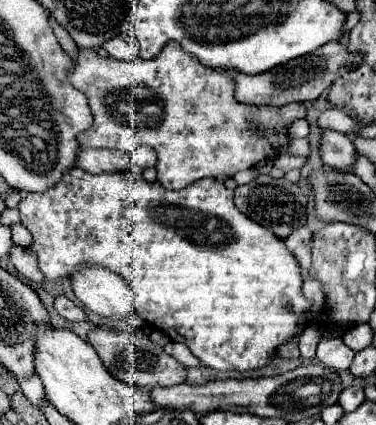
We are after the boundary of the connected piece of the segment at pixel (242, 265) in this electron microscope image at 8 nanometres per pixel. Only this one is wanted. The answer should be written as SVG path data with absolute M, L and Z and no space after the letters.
M74 166L74 168L68 168L62 174L60 182L56 186L52 186L50 190L40 192L40 194L36 194L36 192L26 194L26 198L22 198L22 202L18 204L18 210L20 210L20 224L24 224L28 228L28 232L32 234L32 244L28 248L36 256L40 272L48 280L72 278L76 272L82 270L82 266L108 268L110 272L122 276L124 282L134 290L133 312L142 318L144 322L148 322L152 328L158 328L164 334L168 334L172 342L186 344L190 348L190 352L204 366L214 368L214 370L240 370L240 372L244 372L244 370L264 366L268 362L270 354L280 344L284 344L288 338L296 336L296 326L298 326L298 322L302 322L302 312L308 310L310 302L302 296L300 268L298 268L296 260L292 260L292 256L288 256L288 250L284 248L284 242L278 236L272 236L272 232L268 232L268 228L260 228L260 224L248 220L242 212L238 212L238 208L234 208L232 196L234 196L234 192L228 190L222 182L218 182L214 178L196 180L196 182L188 184L182 190L168 190L158 180L156 182L146 182L142 176L136 176L128 170L112 172L112 174L110 172L88 174L82 168Z

